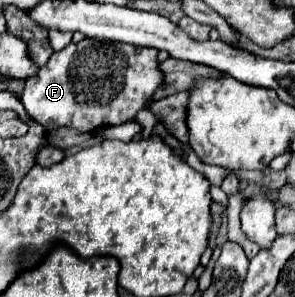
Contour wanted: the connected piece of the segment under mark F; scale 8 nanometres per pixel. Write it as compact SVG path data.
M84 38L78 44L70 44L60 52L54 52L46 66L38 70L36 76L26 80L26 88L22 94L22 104L32 120L36 120L44 130L52 132L60 126L74 126L80 132L92 132L102 126L118 126L134 120L136 112L146 108L148 98L154 94L156 86L160 86L160 68L158 68L158 50L140 48L120 42Z

